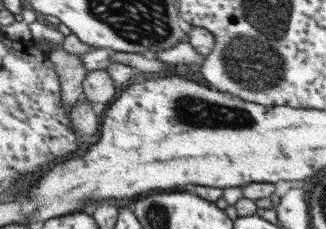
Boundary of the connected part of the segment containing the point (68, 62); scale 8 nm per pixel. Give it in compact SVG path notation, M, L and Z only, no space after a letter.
M62 46L54 47L46 55L54 63L58 73L61 84L60 98L63 107L68 111L82 98L82 82L89 70L86 70L81 55L68 53Z

